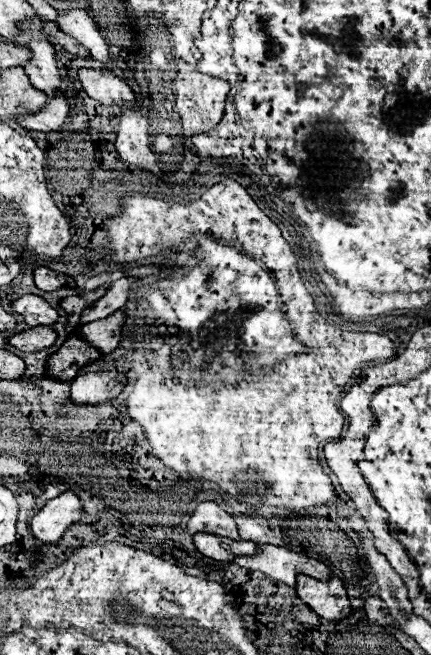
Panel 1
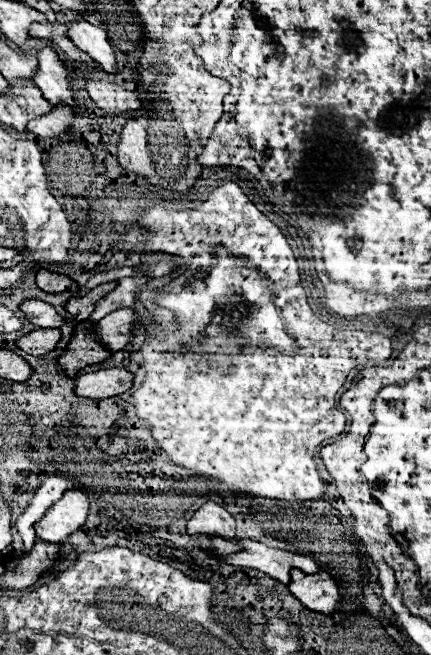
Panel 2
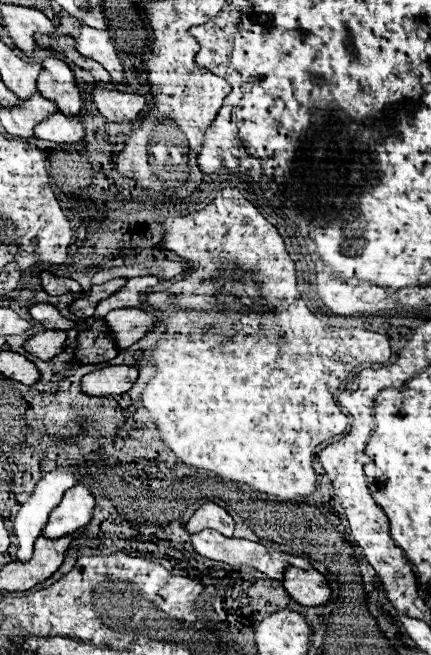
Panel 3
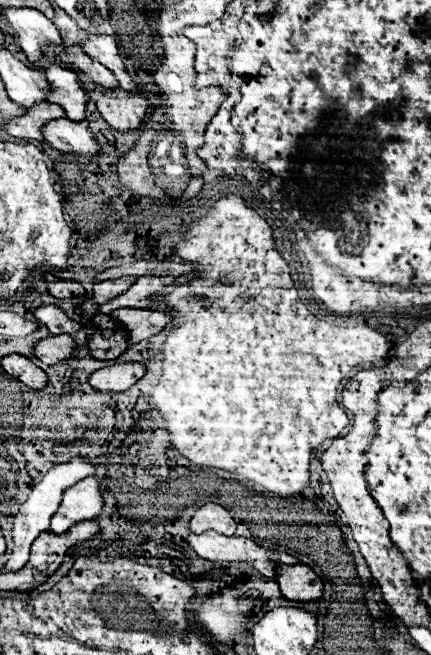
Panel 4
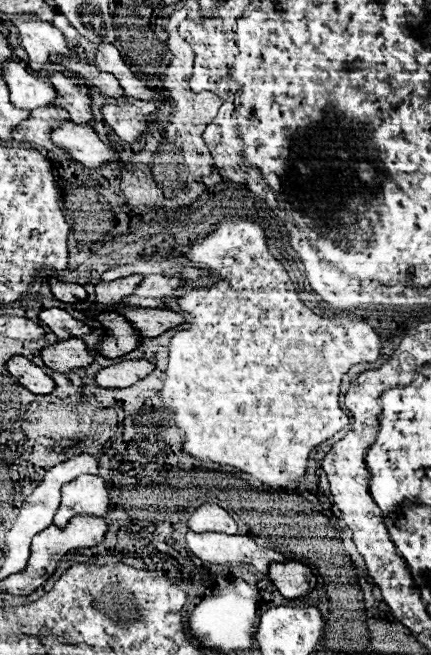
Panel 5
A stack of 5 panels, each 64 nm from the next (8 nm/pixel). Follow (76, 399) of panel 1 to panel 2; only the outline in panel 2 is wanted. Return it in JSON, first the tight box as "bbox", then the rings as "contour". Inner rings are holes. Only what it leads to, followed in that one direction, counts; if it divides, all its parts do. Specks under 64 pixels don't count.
{"bbox":[76,368,132,400],"contour":[[[106,368],[98,372],[86,372],[76,378],[76,396],[104,400],[126,392],[132,386],[132,374],[124,368]]]}

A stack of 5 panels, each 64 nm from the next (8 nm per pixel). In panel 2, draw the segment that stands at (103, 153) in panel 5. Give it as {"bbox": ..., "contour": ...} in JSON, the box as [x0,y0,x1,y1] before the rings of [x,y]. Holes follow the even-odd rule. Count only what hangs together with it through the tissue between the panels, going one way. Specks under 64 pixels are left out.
{"bbox":[28,104,74,138],"contour":[[[56,104],[48,114],[34,118],[28,122],[28,130],[34,132],[38,138],[54,138],[62,132],[66,132],[74,122],[72,108],[64,104]]]}

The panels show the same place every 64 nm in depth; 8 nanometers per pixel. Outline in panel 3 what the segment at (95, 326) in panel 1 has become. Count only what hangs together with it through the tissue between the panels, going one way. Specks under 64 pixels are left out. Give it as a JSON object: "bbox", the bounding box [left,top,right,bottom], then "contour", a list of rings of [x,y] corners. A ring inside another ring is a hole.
{"bbox":[104,308,156,350],"contour":[[[118,308],[108,312],[104,316],[104,322],[108,324],[108,332],[116,348],[126,350],[154,326],[156,318],[138,308]]]}

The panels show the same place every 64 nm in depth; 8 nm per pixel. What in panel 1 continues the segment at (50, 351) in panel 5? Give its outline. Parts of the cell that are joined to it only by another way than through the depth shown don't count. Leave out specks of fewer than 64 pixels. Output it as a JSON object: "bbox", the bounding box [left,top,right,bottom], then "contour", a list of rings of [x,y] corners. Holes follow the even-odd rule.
{"bbox":[8,326,56,352],"contour":[[[50,326],[44,328],[28,328],[8,338],[8,344],[22,352],[40,352],[42,348],[52,346],[56,340],[56,332]]]}

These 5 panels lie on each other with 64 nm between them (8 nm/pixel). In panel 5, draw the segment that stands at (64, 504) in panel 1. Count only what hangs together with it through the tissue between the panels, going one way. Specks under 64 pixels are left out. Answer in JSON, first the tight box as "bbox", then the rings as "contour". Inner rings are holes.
{"bbox":[54,474,108,528],"contour":[[[84,474],[62,488],[62,504],[54,516],[54,526],[64,528],[74,516],[104,516],[108,510],[108,488],[100,476]]]}

